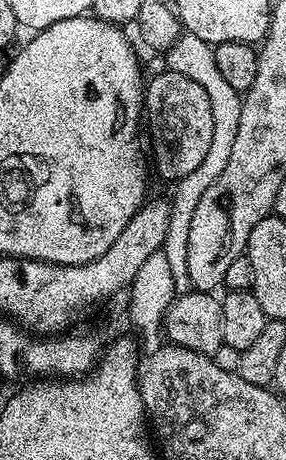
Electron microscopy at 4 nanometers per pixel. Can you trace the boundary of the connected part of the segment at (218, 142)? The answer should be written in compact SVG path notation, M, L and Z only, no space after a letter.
M184 32L176 39L170 50L165 53L166 68L177 71L181 75L186 75L188 79L193 79L209 95L209 104L213 111L213 140L209 142L209 152L205 154L205 160L197 166L197 171L189 171L181 180L174 182L175 194L170 194L171 214L169 215L169 231L165 231L165 243L162 252L165 259L169 259L169 268L173 271L173 287L176 294L192 292L191 280L189 279L189 226L193 219L193 210L197 208L197 203L201 195L225 171L225 162L229 159L229 154L233 148L233 142L237 135L237 126L241 119L242 96L233 91L232 85L225 83L221 79L221 71L217 68L215 50L212 45L205 43L205 39L197 39L197 35Z

